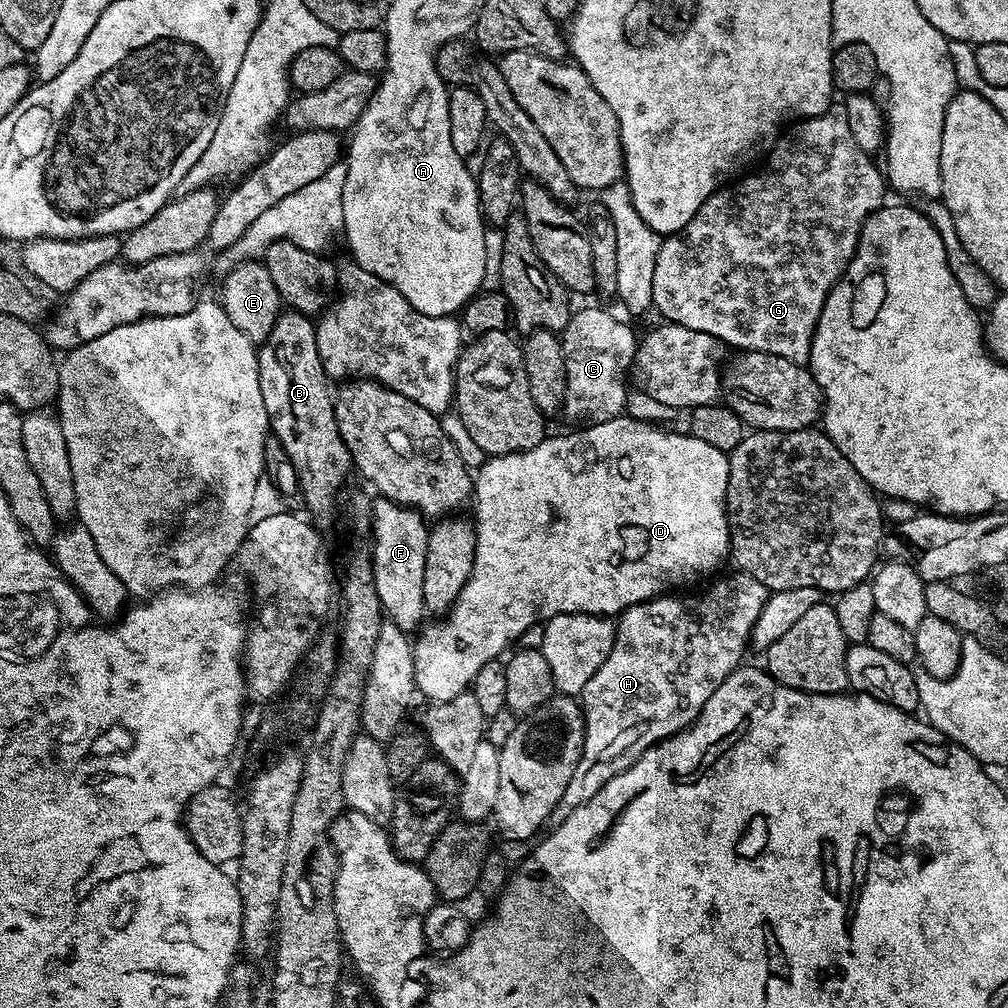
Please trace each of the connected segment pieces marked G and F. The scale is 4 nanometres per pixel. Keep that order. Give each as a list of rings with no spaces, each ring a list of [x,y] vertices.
[[[829,110],[821,116],[810,116],[806,120],[799,121],[795,127],[788,130],[793,132],[785,131],[772,145],[771,152],[767,153],[763,161],[765,164],[761,172],[753,171],[751,174],[741,175],[735,182],[717,188],[713,196],[706,198],[706,202],[702,202],[694,218],[686,222],[683,230],[663,237],[658,250],[658,262],[654,266],[652,308],[660,311],[665,321],[678,326],[690,326],[690,330],[698,330],[702,334],[715,336],[721,345],[728,344],[732,340],[734,347],[744,348],[743,350],[748,352],[765,352],[795,364],[808,364],[814,330],[818,326],[822,306],[830,290],[839,282],[840,275],[848,269],[848,263],[855,257],[862,226],[873,212],[877,212],[886,204],[886,199],[884,200],[885,173],[881,169],[879,172],[875,162],[872,161],[875,159],[869,153],[863,152],[858,142],[854,142],[854,134],[850,134],[848,119],[847,115],[839,116],[836,110]]]
[[[383,498],[373,503],[370,551],[374,584],[378,586],[378,598],[380,605],[384,607],[385,617],[409,634],[415,633],[421,627],[425,619],[423,616],[426,616],[422,574],[426,570],[429,531],[425,517],[421,516],[416,509],[405,508],[402,504]]]

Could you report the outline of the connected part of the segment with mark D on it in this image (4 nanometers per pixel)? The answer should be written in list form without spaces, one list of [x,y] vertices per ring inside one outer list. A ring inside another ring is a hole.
[[[623,414],[600,425],[570,430],[574,432],[568,432],[565,436],[549,435],[542,442],[538,442],[538,446],[525,452],[511,452],[505,456],[490,456],[485,459],[484,464],[478,469],[480,524],[478,523],[478,547],[474,554],[472,573],[466,586],[462,586],[462,594],[458,594],[452,609],[443,618],[437,619],[440,620],[437,624],[425,623],[419,629],[412,645],[416,691],[420,696],[424,695],[428,699],[426,701],[432,704],[440,704],[469,691],[478,670],[482,670],[486,662],[500,660],[513,647],[511,644],[523,632],[530,631],[535,624],[540,626],[558,614],[575,612],[585,612],[591,616],[619,617],[620,613],[625,612],[630,606],[654,600],[658,596],[665,595],[669,590],[676,590],[672,588],[680,588],[683,584],[688,584],[691,580],[714,571],[723,560],[726,560],[730,552],[726,506],[729,453],[714,449],[709,443],[702,442],[701,438],[691,434],[683,432],[683,436],[680,432],[667,432],[666,429],[668,428],[657,426],[655,423],[638,421]],[[579,476],[581,476],[580,488],[572,484],[572,480],[578,479]],[[579,492],[580,501],[576,504],[576,495]]]

